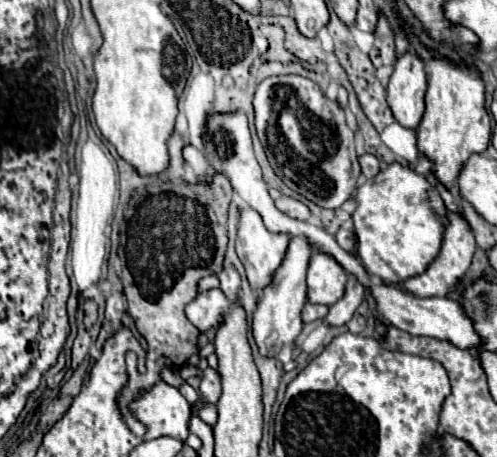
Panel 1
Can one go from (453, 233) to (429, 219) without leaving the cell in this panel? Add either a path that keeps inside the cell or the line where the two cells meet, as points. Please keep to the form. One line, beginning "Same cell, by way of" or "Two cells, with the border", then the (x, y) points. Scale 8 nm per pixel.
Two cells, with the border (401, 285), (404, 283), (404, 280), (425, 272), (430, 262), (440, 252), (443, 231), (447, 224), (447, 209)

